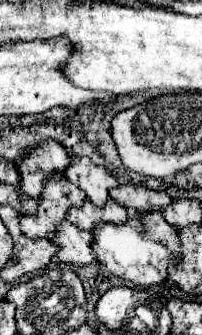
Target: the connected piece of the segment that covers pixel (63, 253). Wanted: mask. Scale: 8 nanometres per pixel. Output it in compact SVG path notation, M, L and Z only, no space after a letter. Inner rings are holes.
M63 220L55 228L51 242L55 242L59 246L57 258L65 264L81 266L81 264L91 264L95 260L95 254L91 250L91 232L79 230L77 226L73 226L67 220Z

